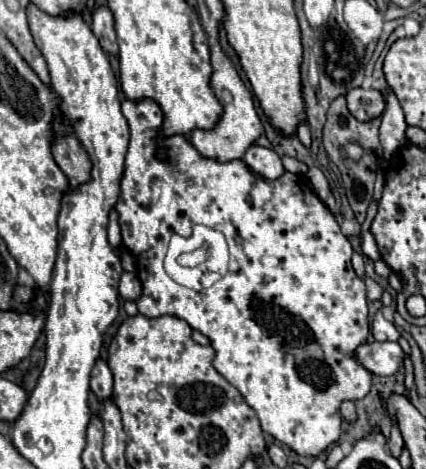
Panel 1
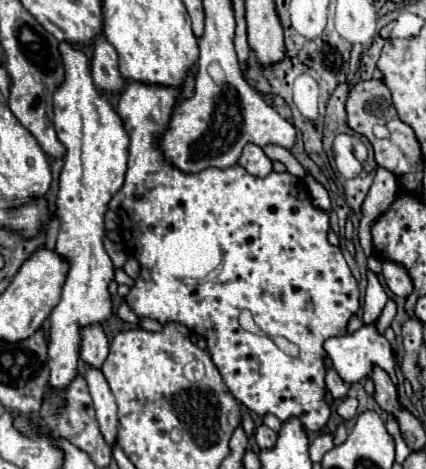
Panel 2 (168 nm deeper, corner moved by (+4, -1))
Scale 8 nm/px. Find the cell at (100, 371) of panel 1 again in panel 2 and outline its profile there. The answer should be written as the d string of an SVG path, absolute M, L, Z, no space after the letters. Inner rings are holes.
M91 325L83 331L83 341L81 341L81 359L85 365L101 369L105 359L109 355L109 343L103 333L101 325Z

